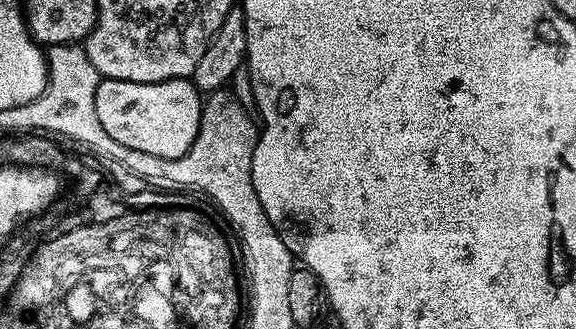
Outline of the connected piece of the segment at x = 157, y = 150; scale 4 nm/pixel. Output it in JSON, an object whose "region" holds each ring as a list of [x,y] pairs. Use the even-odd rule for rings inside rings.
{"region":[[[102,79],[96,89],[94,100],[96,101],[96,117],[100,117],[100,125],[104,125],[104,133],[108,133],[112,141],[120,141],[120,145],[128,149],[136,149],[140,153],[152,153],[152,157],[161,159],[179,159],[184,157],[184,153],[188,153],[200,129],[204,102],[203,96],[190,79],[169,79],[159,83]]]}

